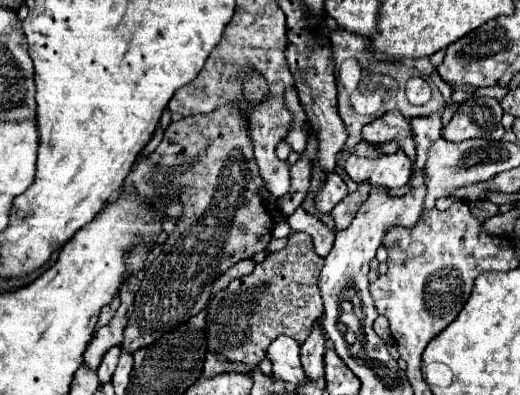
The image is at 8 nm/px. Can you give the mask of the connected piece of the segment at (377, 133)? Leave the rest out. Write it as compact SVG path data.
M398 110L386 112L384 116L376 118L374 122L366 124L362 128L362 138L370 144L378 144L382 140L388 142L396 142L408 156L412 162L412 170L415 162L415 144L412 136L412 128L410 128L410 120L406 116L402 116Z

